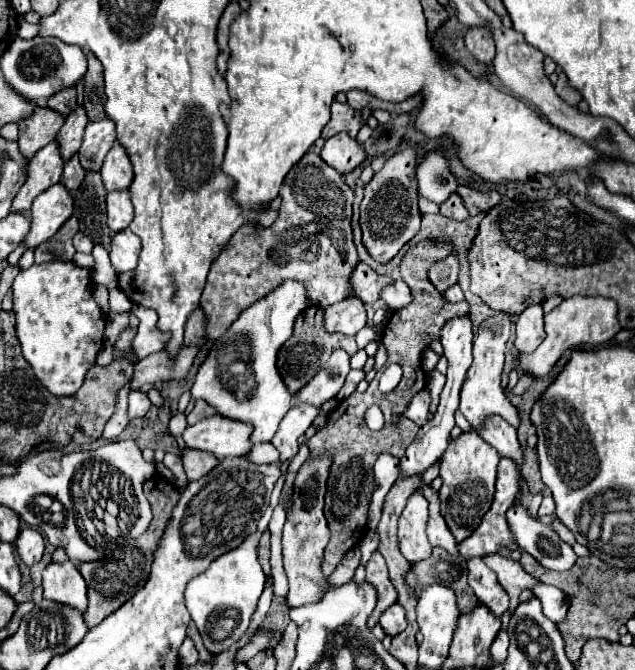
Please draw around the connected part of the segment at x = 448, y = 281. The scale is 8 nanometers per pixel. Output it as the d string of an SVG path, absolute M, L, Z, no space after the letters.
M452 254L446 260L434 264L430 268L430 280L440 292L446 292L452 284L456 284L458 282L458 260L456 260L456 256Z

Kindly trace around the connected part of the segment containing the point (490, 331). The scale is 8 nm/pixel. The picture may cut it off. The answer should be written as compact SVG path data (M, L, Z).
M498 312L480 324L478 336L474 338L474 362L470 366L470 372L468 372L466 382L462 386L462 392L460 392L460 412L474 428L482 428L492 416L504 418L514 428L520 426L518 408L508 400L508 396L500 384L506 344L510 338L510 326L512 326L510 318L502 312Z

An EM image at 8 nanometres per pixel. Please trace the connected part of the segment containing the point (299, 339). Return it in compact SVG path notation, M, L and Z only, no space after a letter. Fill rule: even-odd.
M314 304L308 306L296 320L294 324L294 336L282 346L282 352L278 354L278 368L282 372L282 378L286 380L286 386L290 388L292 394L300 392L322 368L322 364L332 356L334 350L344 348L350 356L358 352L356 338L354 336L342 336L342 334L332 334L324 328L324 310L322 306Z

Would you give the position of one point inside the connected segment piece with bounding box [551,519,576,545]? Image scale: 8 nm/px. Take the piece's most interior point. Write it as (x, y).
(564, 533)

